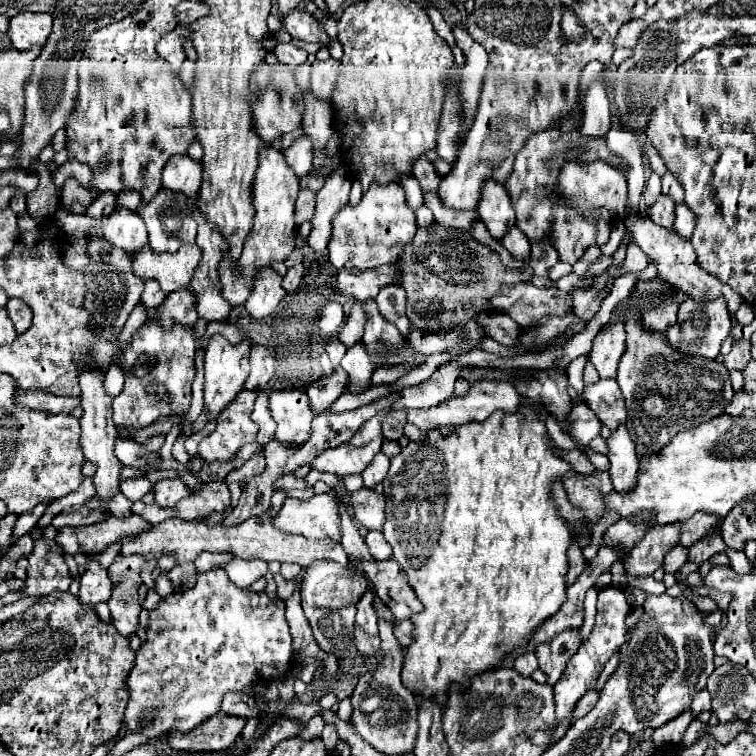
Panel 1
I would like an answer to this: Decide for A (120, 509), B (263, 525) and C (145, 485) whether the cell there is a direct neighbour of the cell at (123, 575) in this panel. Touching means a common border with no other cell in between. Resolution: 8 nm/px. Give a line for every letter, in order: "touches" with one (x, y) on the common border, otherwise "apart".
A: apart
B: touches (133, 554)
C: apart

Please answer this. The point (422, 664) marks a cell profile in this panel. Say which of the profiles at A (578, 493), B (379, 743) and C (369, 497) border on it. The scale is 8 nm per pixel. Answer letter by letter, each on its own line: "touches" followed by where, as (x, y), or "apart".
A: touches (568, 475)
B: touches (402, 681)
C: touches (384, 511)

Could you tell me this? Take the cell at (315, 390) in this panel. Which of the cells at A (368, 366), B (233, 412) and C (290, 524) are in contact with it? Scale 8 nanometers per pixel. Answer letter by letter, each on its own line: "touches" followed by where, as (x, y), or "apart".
A: touches (345, 378)
B: apart
C: apart

